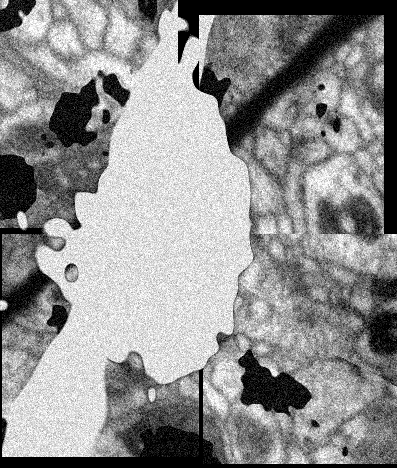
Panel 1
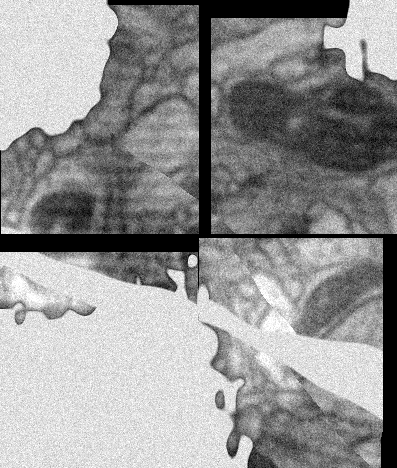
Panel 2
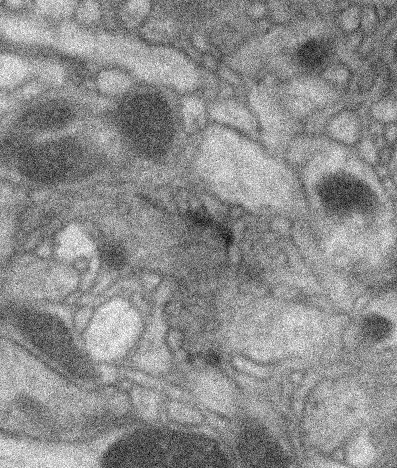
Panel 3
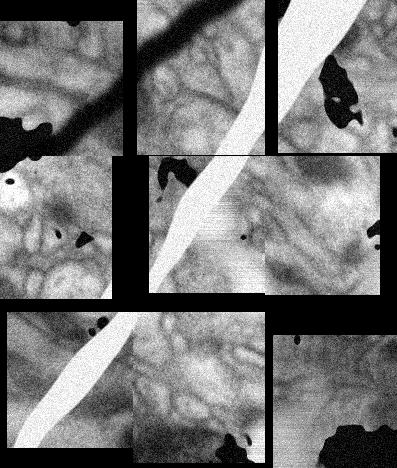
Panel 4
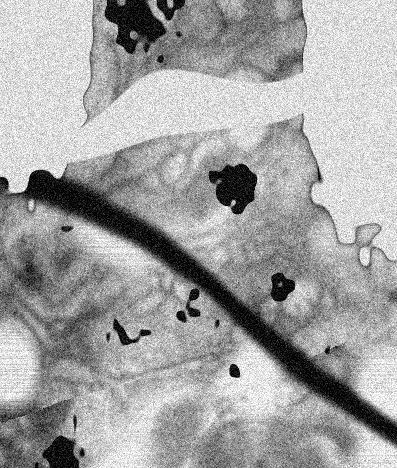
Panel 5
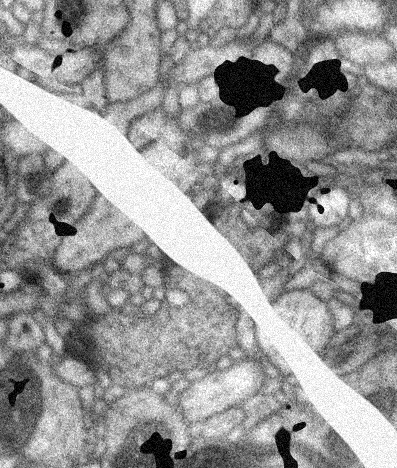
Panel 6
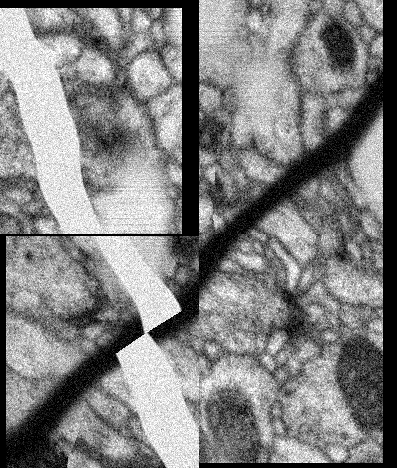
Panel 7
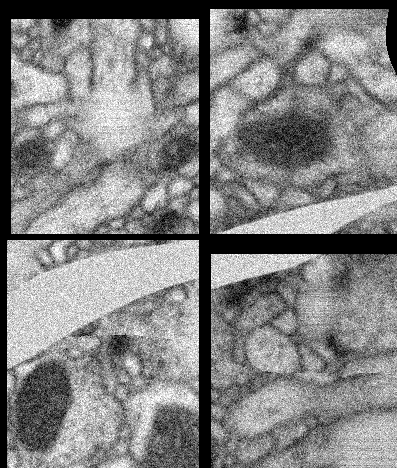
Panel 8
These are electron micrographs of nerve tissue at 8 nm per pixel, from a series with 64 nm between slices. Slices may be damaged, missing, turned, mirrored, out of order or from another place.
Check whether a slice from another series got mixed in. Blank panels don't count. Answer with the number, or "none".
none

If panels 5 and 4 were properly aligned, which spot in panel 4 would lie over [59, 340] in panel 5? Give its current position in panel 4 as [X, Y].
[351, 347]

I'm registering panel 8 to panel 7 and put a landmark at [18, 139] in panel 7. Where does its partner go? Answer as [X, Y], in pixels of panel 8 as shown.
[345, 134]

